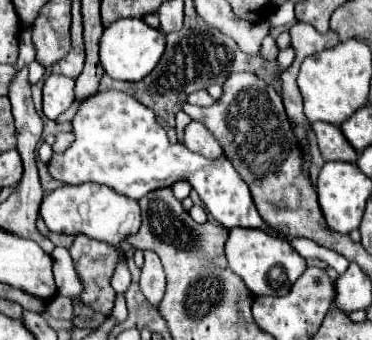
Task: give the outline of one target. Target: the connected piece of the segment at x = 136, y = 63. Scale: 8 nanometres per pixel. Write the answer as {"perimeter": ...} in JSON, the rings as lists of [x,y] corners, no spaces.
{"perimeter":[[[120,19],[104,29],[100,39],[100,63],[112,79],[142,81],[160,61],[166,49],[166,35],[160,29],[152,29],[142,19]]]}

